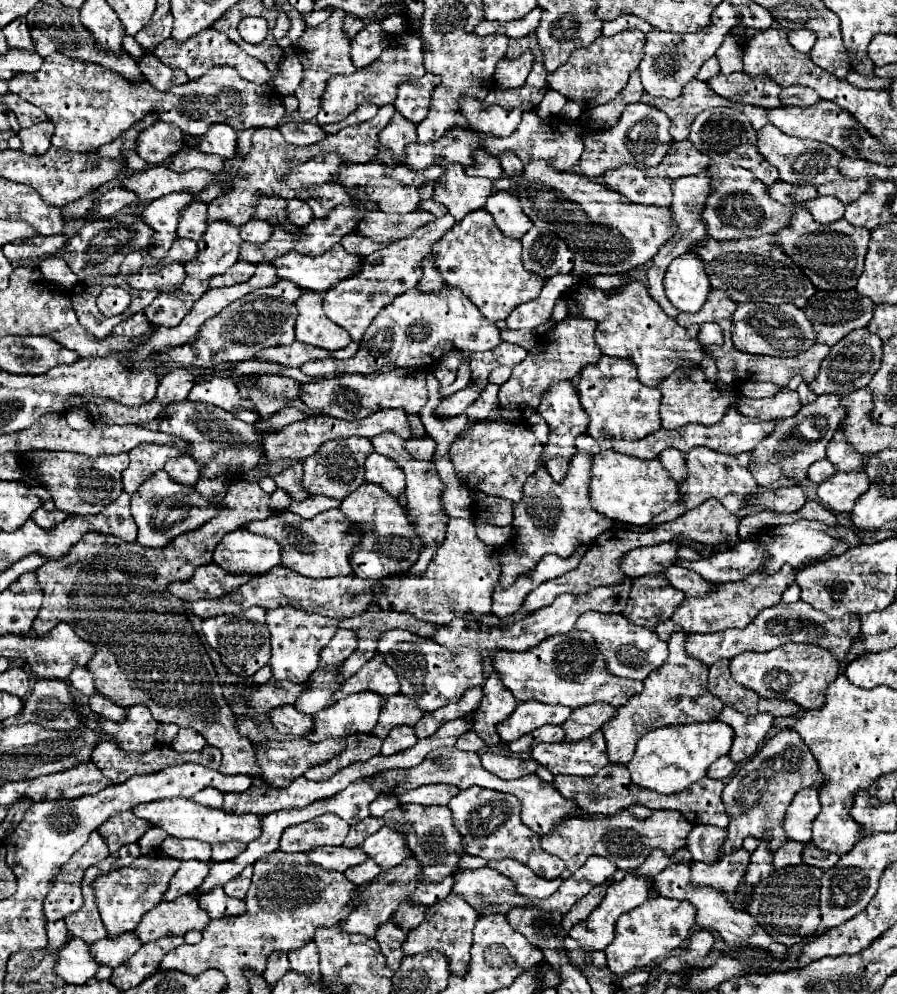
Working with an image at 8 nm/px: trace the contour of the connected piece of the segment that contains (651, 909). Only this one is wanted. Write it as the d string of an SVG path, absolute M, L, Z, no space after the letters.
M648 898L644 904L634 908L632 912L626 912L616 922L614 940L610 946L606 946L606 964L614 974L626 974L632 970L652 968L666 956L670 956L676 948L684 944L684 940L690 936L694 928L694 906L690 902L670 900L670 898Z

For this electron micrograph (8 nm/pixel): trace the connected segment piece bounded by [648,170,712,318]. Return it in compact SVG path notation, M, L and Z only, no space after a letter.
M704 170L704 172L700 172L698 176L678 178L678 180L674 180L674 184L672 184L672 192L674 192L674 200L672 200L670 212L672 212L674 222L678 224L678 228L676 228L676 232L674 232L674 238L670 238L670 240L658 250L658 256L654 256L654 260L652 260L652 266L650 266L650 270L648 270L648 292L650 292L650 296L660 304L660 308L662 308L670 318L676 318L676 316L678 316L678 310L676 310L676 308L670 304L670 300L666 298L662 280L664 280L664 272L666 272L668 264L670 264L676 256L680 256L680 254L684 254L684 252L690 252L690 248L692 248L696 242L702 242L702 240L708 236L708 234L706 234L706 226L704 226L704 222L700 220L700 212L702 212L702 208L704 208L706 198L708 198L710 192L712 192L712 188L710 188L710 176L708 176L706 170Z

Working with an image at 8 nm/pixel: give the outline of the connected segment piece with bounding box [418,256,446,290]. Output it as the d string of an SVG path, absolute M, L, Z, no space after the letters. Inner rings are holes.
M428 256L428 258L422 262L422 280L420 280L418 288L420 288L420 290L440 290L440 288L446 288L446 284L440 280L438 270L434 268L432 256Z

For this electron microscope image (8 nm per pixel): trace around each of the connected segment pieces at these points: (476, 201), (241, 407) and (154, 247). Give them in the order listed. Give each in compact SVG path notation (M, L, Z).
M440 164L446 168L444 180L434 190L434 200L444 204L448 212L460 222L468 212L484 208L492 193L493 182L483 177L466 176L462 164Z
M214 376L214 380L200 380L194 384L188 396L190 402L206 402L220 406L222 410L232 412L240 420L246 420L250 424L256 424L260 416L250 410L250 400L244 400L238 392L238 386L230 378Z
M174 192L150 202L144 208L142 218L154 232L154 240L150 240L150 248L146 250L154 260L162 260L162 256L170 250L170 244L178 238L176 224L180 220L180 210L188 206L190 200L192 196L188 192Z

